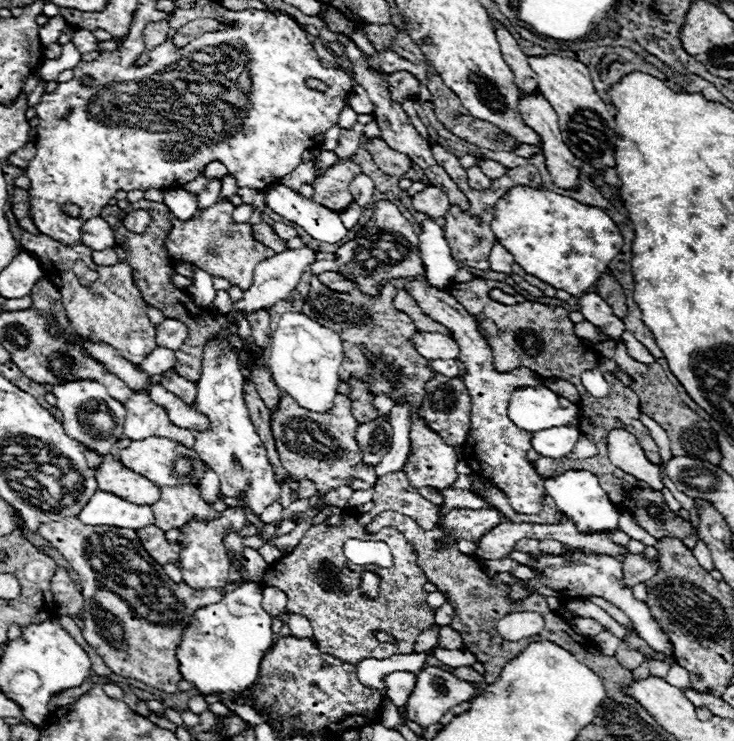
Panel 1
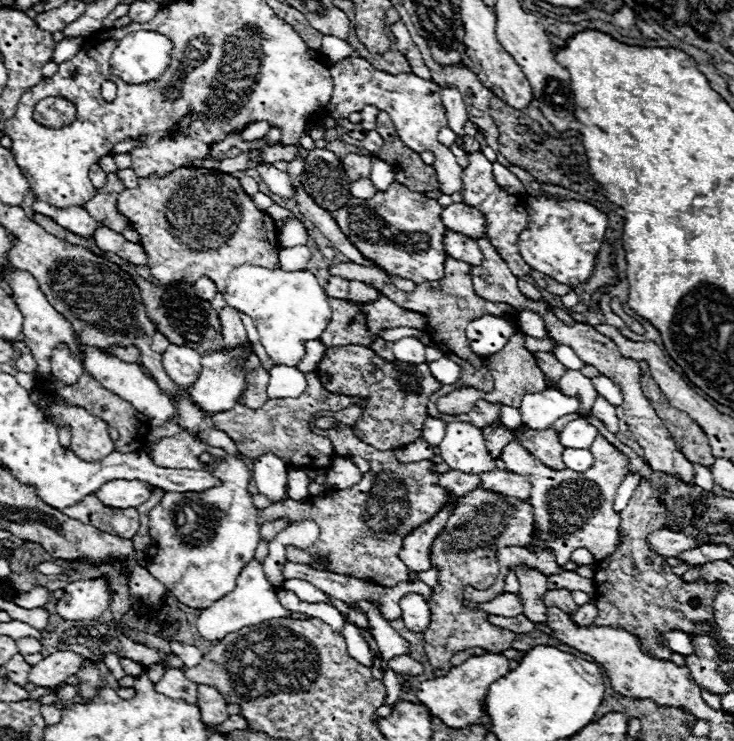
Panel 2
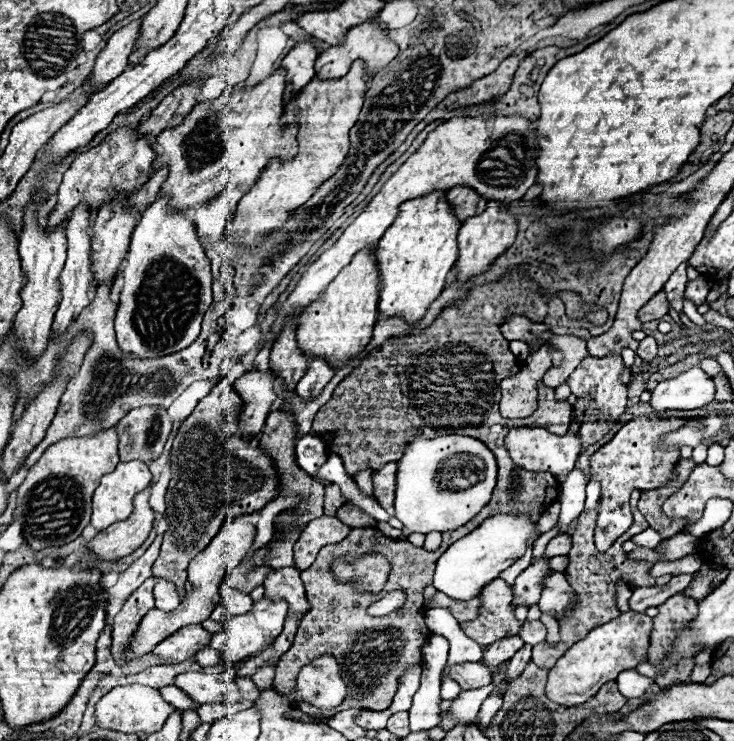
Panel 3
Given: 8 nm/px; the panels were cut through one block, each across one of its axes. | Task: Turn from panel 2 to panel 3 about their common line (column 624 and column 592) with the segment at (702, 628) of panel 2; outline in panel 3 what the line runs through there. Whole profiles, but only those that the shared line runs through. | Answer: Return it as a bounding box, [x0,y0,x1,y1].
[532,490,670,668]

